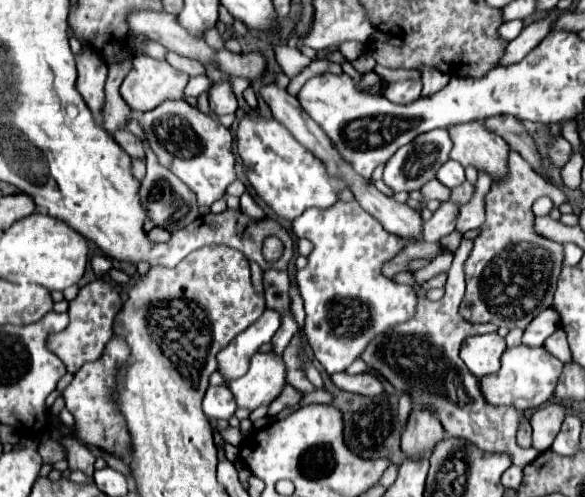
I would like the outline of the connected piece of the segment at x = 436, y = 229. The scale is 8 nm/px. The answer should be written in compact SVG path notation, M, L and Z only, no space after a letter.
M444 201L434 217L430 221L424 221L424 239L428 243L438 243L444 235L452 233L456 229L456 219L458 219L458 209L454 201Z

